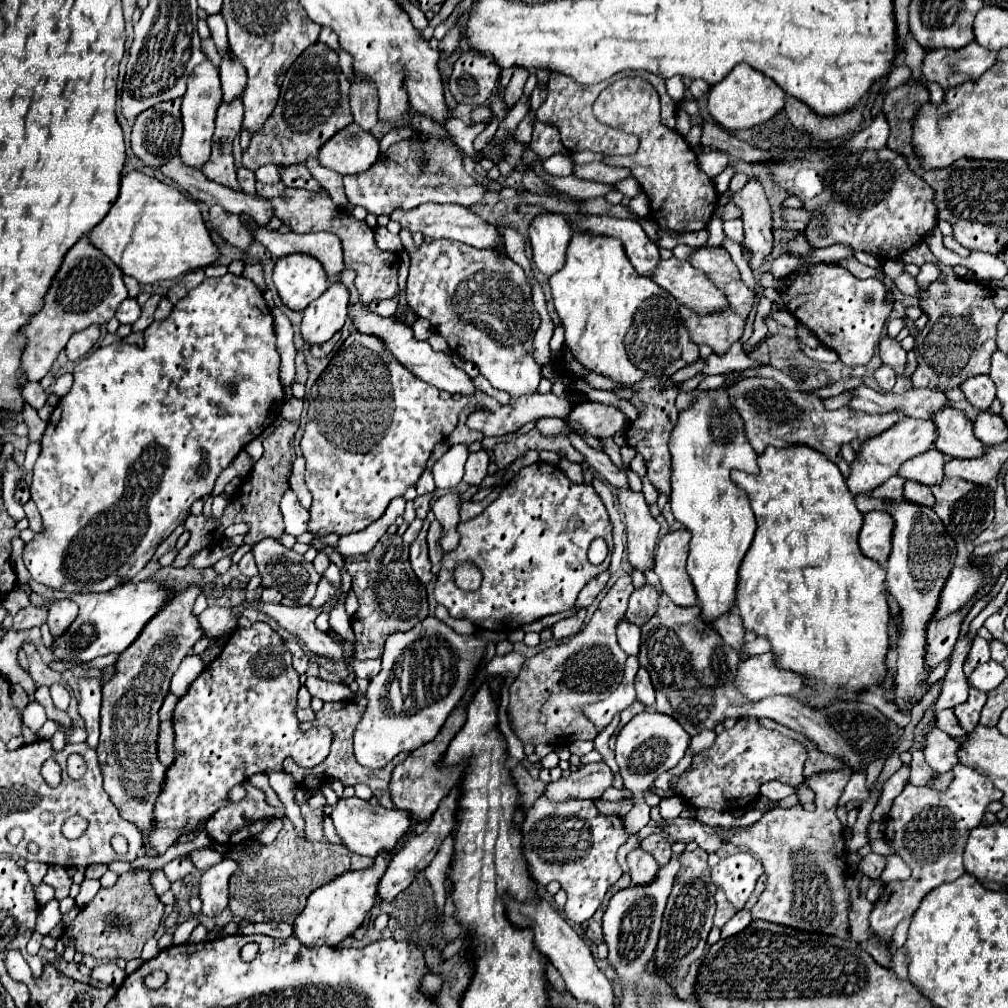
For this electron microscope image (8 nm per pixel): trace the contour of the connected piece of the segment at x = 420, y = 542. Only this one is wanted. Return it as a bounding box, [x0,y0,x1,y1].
[409,525,433,585]

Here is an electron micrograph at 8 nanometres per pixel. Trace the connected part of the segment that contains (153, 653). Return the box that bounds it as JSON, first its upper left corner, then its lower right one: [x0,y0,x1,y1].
[97,587,203,857]

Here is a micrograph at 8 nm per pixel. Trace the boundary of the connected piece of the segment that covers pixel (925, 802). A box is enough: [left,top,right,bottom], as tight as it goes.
[871,765,1003,937]

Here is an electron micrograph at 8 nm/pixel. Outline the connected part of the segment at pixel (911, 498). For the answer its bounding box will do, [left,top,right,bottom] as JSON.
[903,481,935,507]

